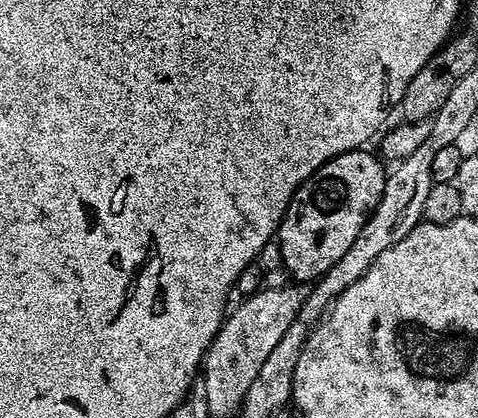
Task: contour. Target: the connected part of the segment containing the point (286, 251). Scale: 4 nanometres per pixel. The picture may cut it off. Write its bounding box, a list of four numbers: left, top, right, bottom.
[275,147,387,283]

